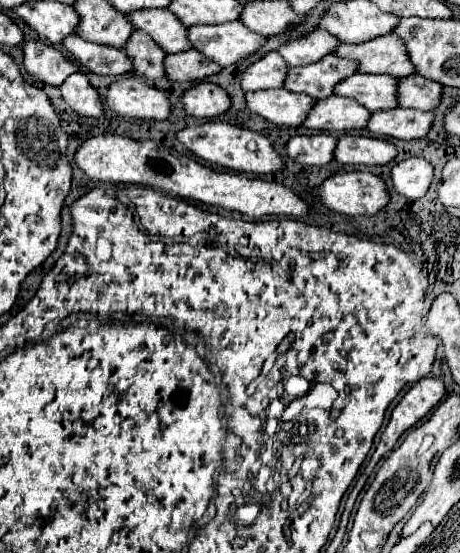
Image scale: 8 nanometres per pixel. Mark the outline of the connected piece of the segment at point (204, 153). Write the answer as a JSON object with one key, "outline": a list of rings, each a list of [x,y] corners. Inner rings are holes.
{"outline":[[[211,121],[211,123],[203,123],[203,125],[193,125],[193,127],[179,131],[177,139],[189,151],[193,151],[199,159],[227,167],[227,169],[233,169],[233,171],[239,171],[239,173],[275,175],[275,173],[285,169],[285,161],[281,159],[281,155],[275,151],[273,143],[265,135],[259,135],[255,131],[249,131],[249,129],[235,127],[229,123]]]}

